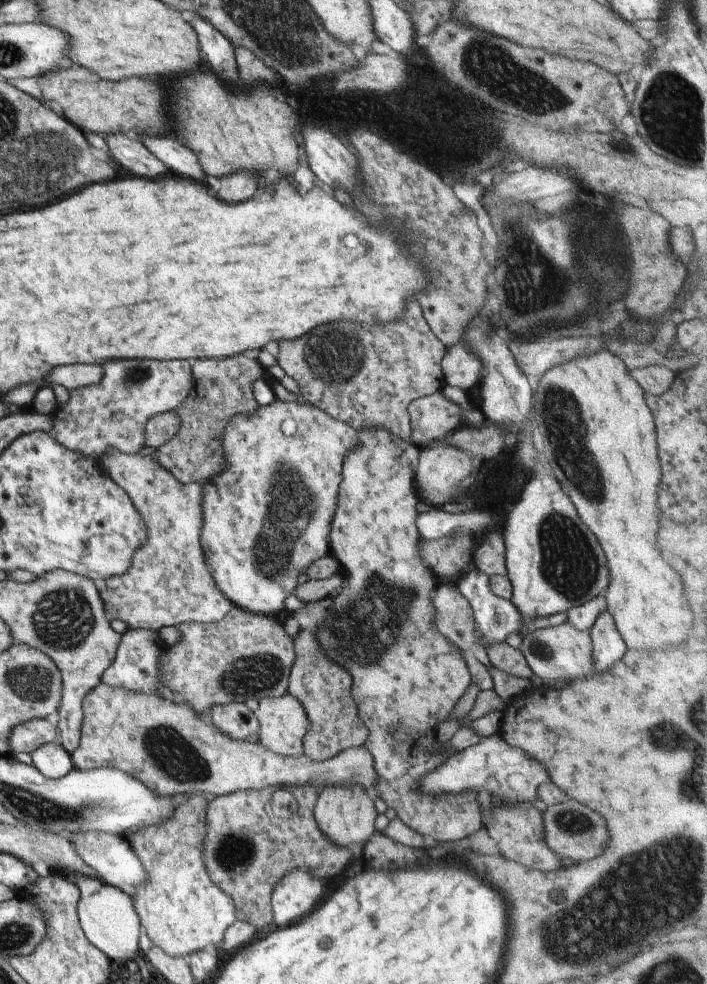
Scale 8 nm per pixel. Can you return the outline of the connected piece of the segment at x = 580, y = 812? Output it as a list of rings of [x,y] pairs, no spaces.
[[[567,798],[558,805],[548,807],[543,815],[545,827],[545,842],[556,854],[562,858],[572,858],[572,860],[592,860],[602,854],[602,850],[608,844],[608,830],[606,830],[606,820],[594,812],[592,808],[582,805],[573,799]]]

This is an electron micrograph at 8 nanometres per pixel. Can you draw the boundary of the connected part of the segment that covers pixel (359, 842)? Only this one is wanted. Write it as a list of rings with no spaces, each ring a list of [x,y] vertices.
[[[324,787],[320,790],[312,817],[317,828],[334,845],[348,849],[354,846],[366,846],[366,842],[375,834],[374,822],[378,815],[375,803],[364,795],[363,787]]]

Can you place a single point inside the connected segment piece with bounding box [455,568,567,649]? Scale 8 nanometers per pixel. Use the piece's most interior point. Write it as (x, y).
(495, 618)

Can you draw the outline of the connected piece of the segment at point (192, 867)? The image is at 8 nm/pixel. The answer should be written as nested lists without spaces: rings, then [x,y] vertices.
[[[192,794],[188,796],[188,798],[181,799],[181,803],[176,806],[177,810],[175,811],[175,816],[172,819],[169,819],[158,827],[144,826],[144,828],[140,828],[140,830],[132,832],[132,834],[128,834],[128,836],[126,836],[128,844],[130,844],[130,848],[134,850],[136,858],[140,860],[140,864],[142,864],[142,866],[144,866],[144,870],[146,870],[146,880],[138,886],[138,892],[136,892],[136,898],[134,898],[136,914],[138,915],[140,924],[146,928],[146,934],[148,934],[153,944],[170,957],[186,958],[186,956],[188,956],[188,954],[192,954],[192,952],[198,952],[198,950],[204,951],[206,946],[211,944],[220,947],[224,944],[223,937],[225,931],[237,920],[233,901],[228,897],[228,894],[225,894],[219,887],[216,887],[211,882],[206,868],[203,866],[201,855],[203,850],[203,837],[205,836],[205,809],[207,808],[207,804],[208,803],[202,800],[202,798]]]

